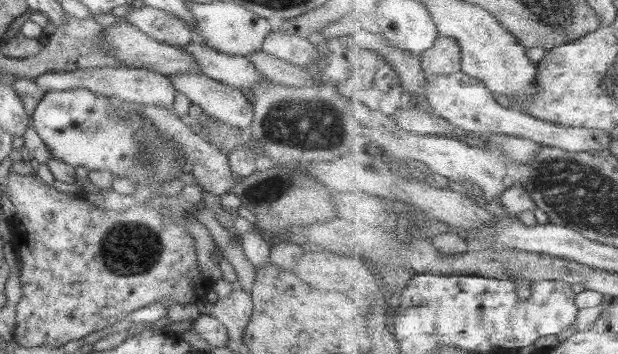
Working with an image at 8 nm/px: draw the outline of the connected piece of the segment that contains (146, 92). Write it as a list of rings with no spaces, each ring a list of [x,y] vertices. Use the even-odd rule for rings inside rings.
[[[84,68],[73,72],[47,73],[36,78],[37,86],[46,94],[52,90],[62,92],[69,88],[86,88],[104,97],[130,102],[135,105],[154,105],[166,109],[173,109],[177,91],[171,85],[170,77],[144,68]]]

